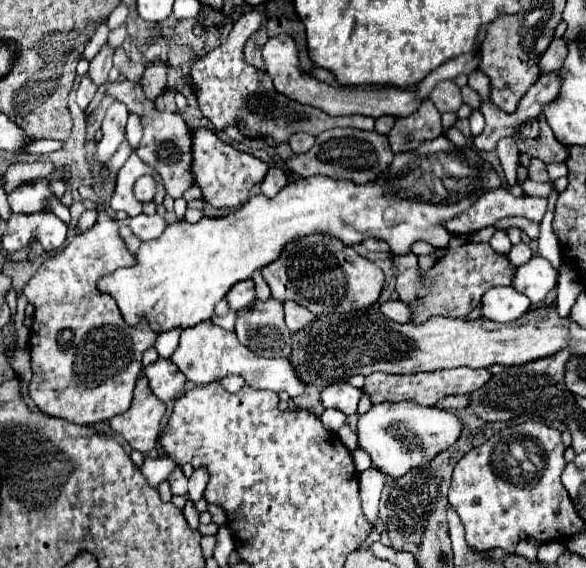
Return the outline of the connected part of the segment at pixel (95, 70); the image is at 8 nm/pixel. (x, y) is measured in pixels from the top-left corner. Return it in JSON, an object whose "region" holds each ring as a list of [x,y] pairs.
{"region":[[[104,45],[102,47],[102,51],[90,61],[90,79],[94,81],[94,85],[104,85],[106,83],[106,79],[108,79],[108,71],[112,69],[112,55],[114,55],[114,51],[108,47],[108,45]]]}

